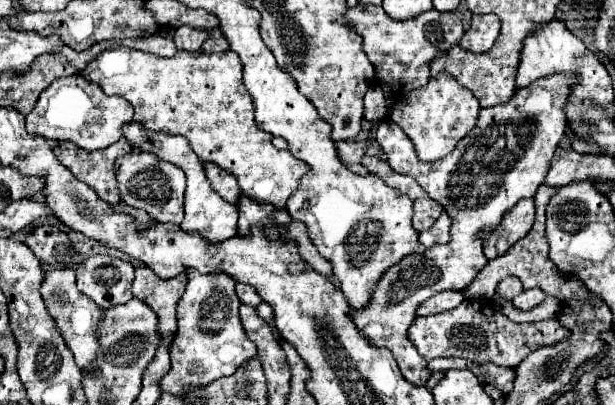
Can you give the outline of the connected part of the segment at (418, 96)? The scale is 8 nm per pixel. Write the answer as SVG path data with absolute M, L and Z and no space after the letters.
M440 73L438 77L432 77L426 87L404 93L394 103L390 119L410 137L422 161L434 161L446 157L458 145L458 141L474 129L478 113L480 105L476 97L468 89L462 89L462 85L454 83L454 77Z

